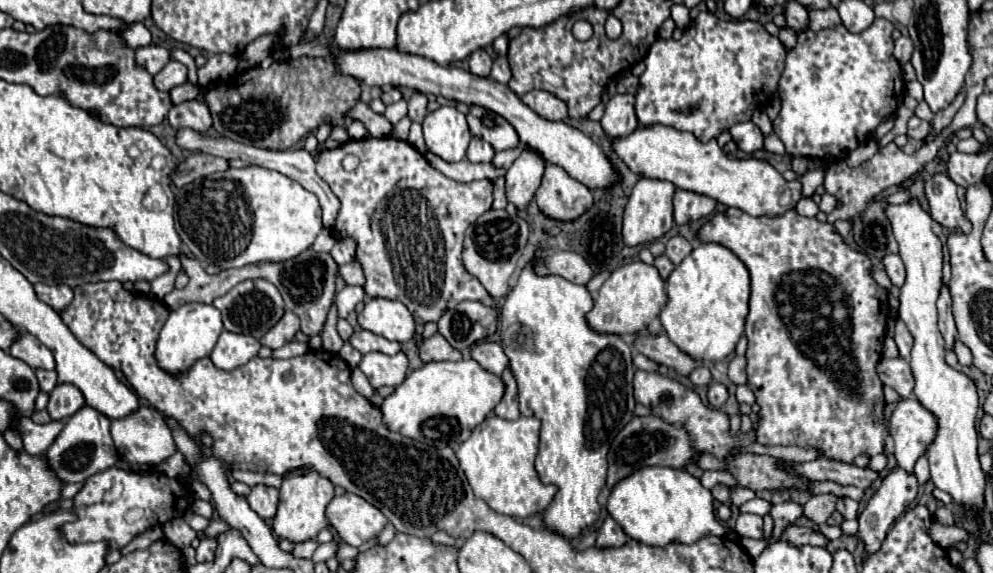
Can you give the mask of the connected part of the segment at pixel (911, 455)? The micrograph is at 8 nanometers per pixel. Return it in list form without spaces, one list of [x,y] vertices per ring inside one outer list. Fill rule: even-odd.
[[[899,400],[889,418],[889,434],[895,442],[899,468],[913,472],[917,458],[927,452],[927,444],[935,436],[935,418],[917,400]]]

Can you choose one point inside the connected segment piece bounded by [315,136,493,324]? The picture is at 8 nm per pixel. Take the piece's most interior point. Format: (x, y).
(408, 219)

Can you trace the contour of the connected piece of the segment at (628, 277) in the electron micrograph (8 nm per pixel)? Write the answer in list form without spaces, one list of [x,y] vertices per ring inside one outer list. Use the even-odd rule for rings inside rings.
[[[641,260],[619,266],[599,288],[593,310],[587,314],[587,322],[593,330],[605,334],[635,334],[647,330],[647,324],[655,320],[661,308],[667,304],[665,280],[659,276],[657,268]]]

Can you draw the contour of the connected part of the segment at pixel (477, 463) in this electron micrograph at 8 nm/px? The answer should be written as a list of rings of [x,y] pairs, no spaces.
[[[489,416],[457,450],[457,458],[473,488],[473,494],[485,500],[487,506],[497,514],[527,518],[531,514],[543,512],[553,500],[555,486],[539,484],[539,476],[535,476],[533,466],[539,446],[539,424],[541,422],[535,416],[521,416],[517,420]]]

